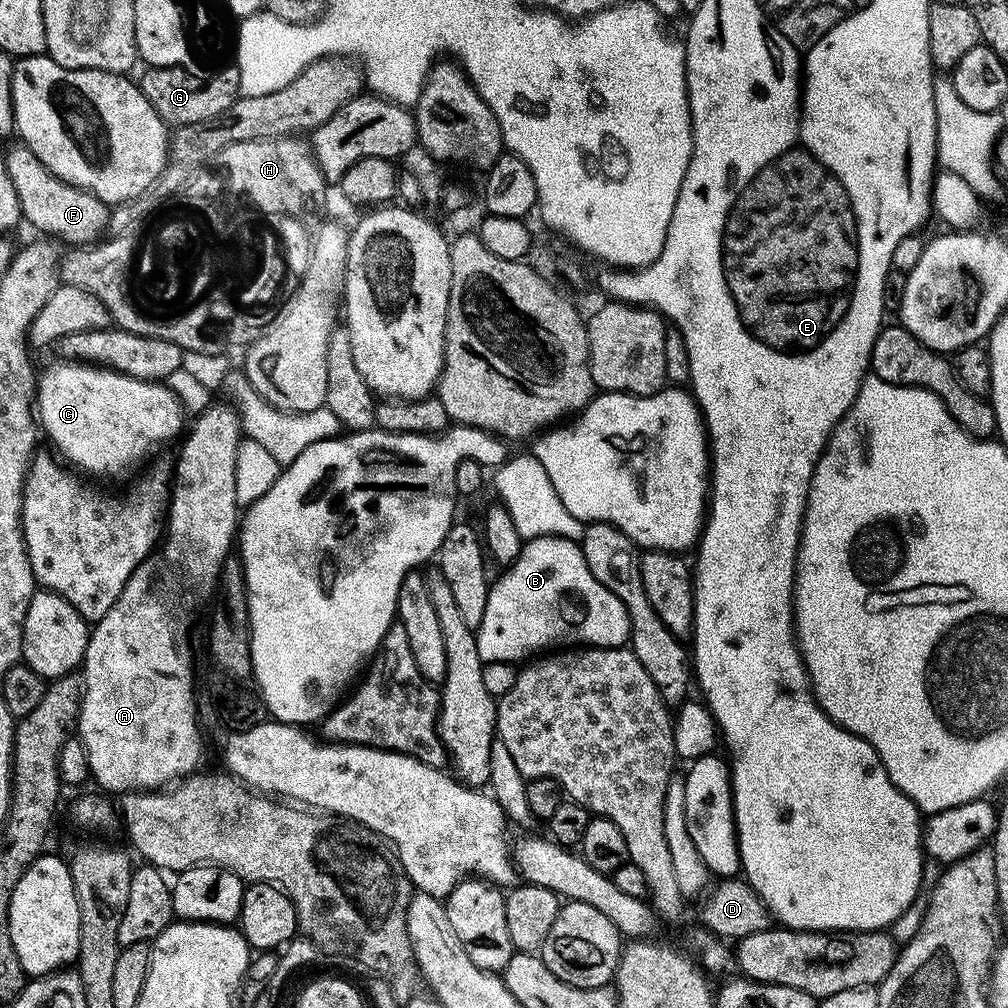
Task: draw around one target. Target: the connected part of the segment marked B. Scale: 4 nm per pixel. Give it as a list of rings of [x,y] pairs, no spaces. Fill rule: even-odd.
[[[533,536],[516,560],[500,573],[489,587],[482,626],[475,629],[481,660],[524,662],[535,657],[539,648],[623,648],[629,643],[631,624],[626,607],[594,578],[577,541],[561,536]]]

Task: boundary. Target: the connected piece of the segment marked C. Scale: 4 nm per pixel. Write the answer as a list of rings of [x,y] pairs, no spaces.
[[[59,363],[52,364],[44,373],[39,373],[34,412],[43,435],[45,432],[49,442],[57,448],[55,451],[59,459],[67,462],[73,469],[81,468],[92,476],[120,476],[123,472],[138,467],[159,444],[181,435],[186,413],[167,383],[139,380],[112,368],[91,363]]]

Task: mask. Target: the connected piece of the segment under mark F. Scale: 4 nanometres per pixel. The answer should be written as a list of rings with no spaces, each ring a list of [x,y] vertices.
[[[19,147],[10,149],[8,157],[3,157],[2,162],[10,176],[10,182],[14,184],[14,194],[18,194],[21,217],[25,221],[29,220],[40,231],[37,233],[55,238],[65,245],[95,245],[109,231],[110,205],[92,192],[75,188],[73,184],[58,178],[28,147]]]

